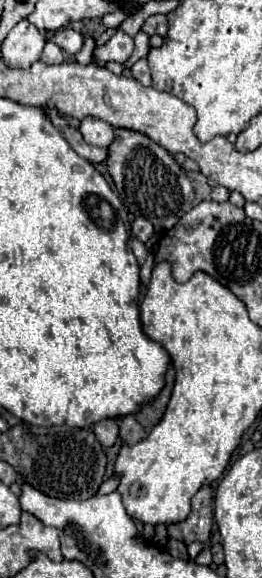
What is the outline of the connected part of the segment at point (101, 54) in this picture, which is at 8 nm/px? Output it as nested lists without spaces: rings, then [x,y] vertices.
[[[122,29],[116,31],[116,35],[102,47],[94,49],[94,63],[106,65],[108,61],[118,61],[124,63],[134,51],[134,39],[126,35]]]

